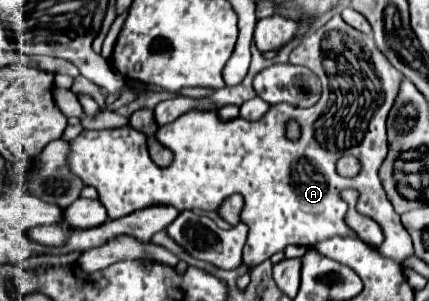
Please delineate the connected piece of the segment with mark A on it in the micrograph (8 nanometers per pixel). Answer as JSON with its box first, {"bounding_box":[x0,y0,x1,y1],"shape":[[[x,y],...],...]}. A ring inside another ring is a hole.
{"bounding_box":[71,16,413,266],"shape":[[[333,16],[323,28],[303,36],[291,52],[289,64],[305,66],[319,76],[323,94],[315,106],[293,108],[285,102],[273,104],[267,116],[257,122],[243,118],[223,122],[216,110],[183,114],[157,130],[159,142],[175,154],[173,164],[167,168],[153,164],[145,134],[131,130],[131,126],[99,132],[85,130],[71,142],[71,170],[99,192],[99,200],[111,220],[151,206],[217,212],[225,198],[241,194],[245,202],[241,222],[249,226],[243,262],[249,266],[271,258],[275,252],[283,252],[289,244],[309,248],[331,236],[355,236],[345,224],[347,204],[339,196],[341,190],[355,188],[359,192],[357,212],[373,218],[385,234],[379,252],[403,264],[413,254],[411,236],[387,200],[377,176],[387,156],[387,112],[393,106],[403,74],[379,52],[373,36],[357,32],[339,16]],[[287,120],[301,124],[303,132],[297,142],[285,138]],[[343,154],[359,158],[359,176],[341,178],[335,172],[337,158]]]}

